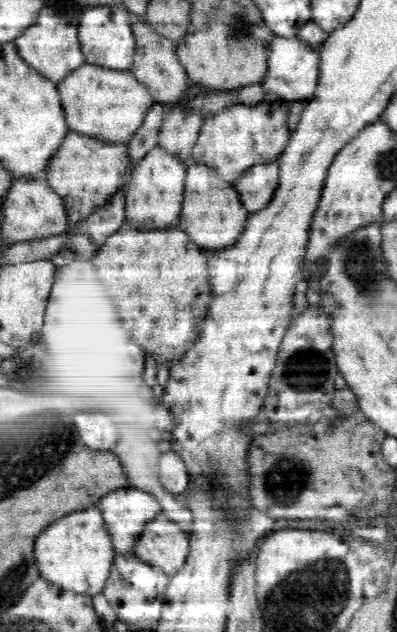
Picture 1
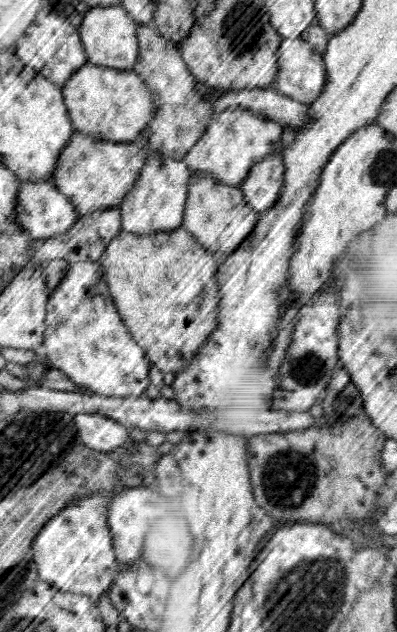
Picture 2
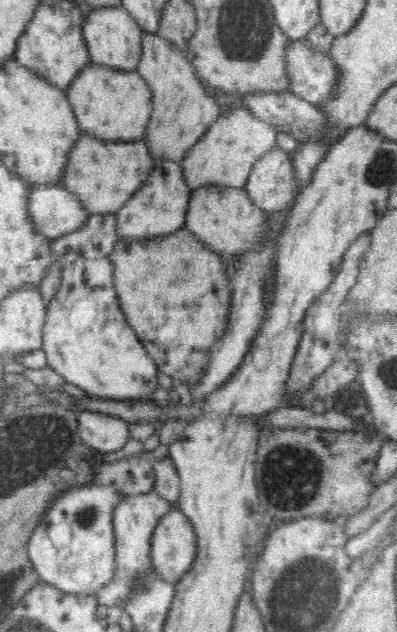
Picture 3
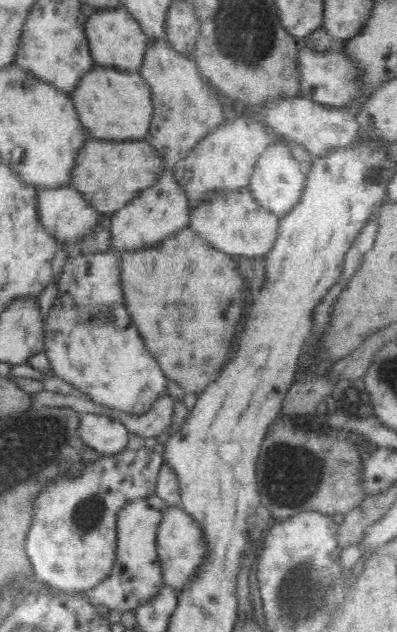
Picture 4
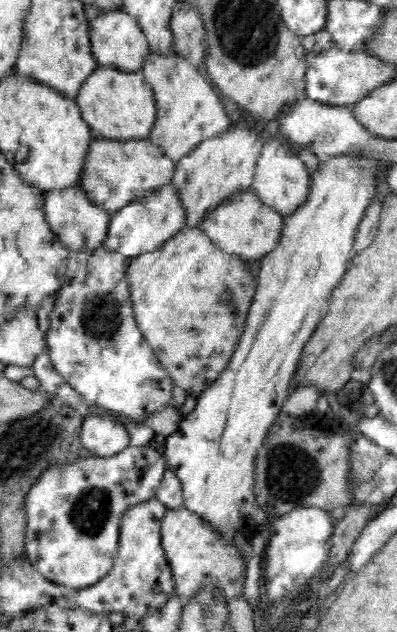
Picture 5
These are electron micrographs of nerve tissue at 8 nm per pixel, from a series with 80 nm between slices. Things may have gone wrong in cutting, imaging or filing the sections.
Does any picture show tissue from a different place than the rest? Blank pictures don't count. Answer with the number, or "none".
none

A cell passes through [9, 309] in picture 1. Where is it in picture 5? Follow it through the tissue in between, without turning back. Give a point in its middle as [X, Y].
[18, 343]

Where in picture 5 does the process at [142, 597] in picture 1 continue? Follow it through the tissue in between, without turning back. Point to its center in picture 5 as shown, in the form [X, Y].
[162, 624]

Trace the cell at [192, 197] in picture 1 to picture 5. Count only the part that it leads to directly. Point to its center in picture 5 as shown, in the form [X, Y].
[244, 226]

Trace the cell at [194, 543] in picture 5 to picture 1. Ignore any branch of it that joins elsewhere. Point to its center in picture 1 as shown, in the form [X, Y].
[164, 544]

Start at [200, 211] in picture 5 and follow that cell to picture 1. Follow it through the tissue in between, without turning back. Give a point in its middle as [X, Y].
[233, 140]

